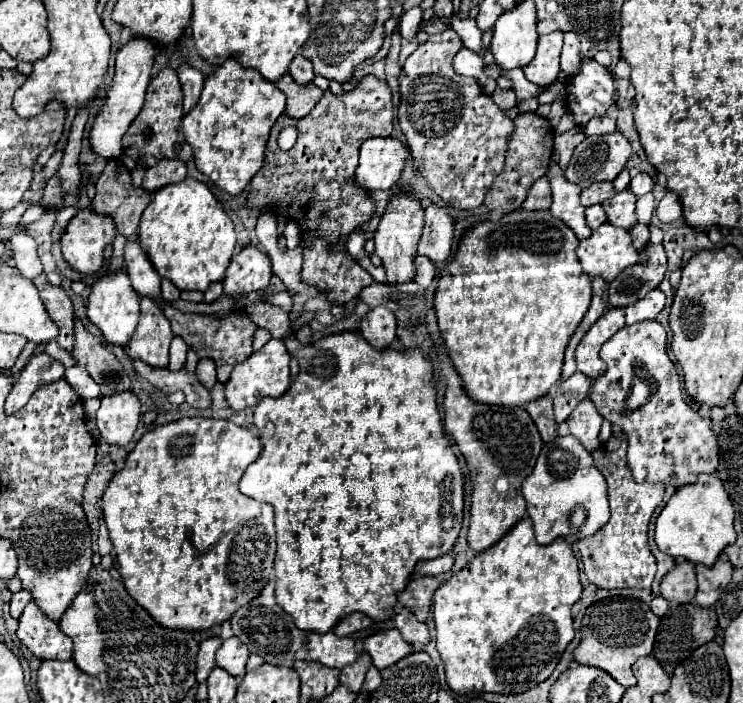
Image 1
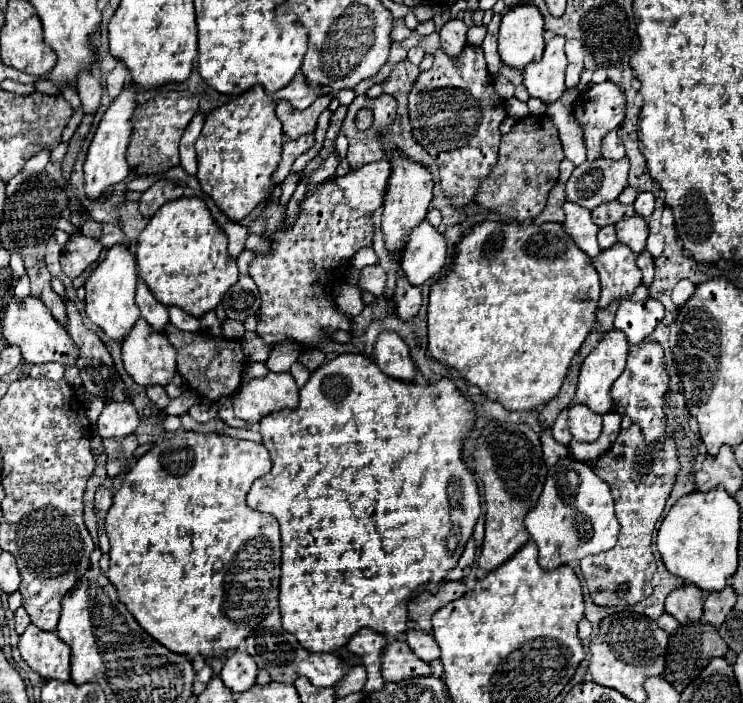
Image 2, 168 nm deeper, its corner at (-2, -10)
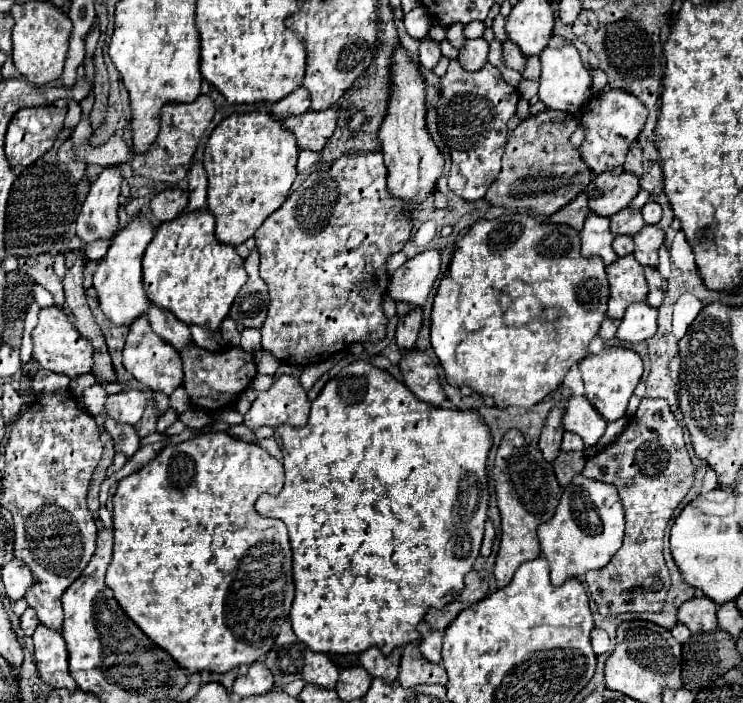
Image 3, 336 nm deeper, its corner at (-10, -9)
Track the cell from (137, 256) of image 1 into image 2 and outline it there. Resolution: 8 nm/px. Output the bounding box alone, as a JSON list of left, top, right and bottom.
[136,280,170,332]

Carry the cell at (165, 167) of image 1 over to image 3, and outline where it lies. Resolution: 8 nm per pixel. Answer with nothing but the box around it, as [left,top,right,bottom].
[150,187,188,221]

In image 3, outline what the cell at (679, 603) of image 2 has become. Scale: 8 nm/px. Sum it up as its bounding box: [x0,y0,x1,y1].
[678,597,716,633]

